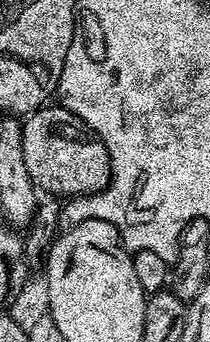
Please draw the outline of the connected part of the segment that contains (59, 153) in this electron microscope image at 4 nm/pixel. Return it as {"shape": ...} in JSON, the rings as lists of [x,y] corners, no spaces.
{"shape":[[[41,107],[27,114],[22,121],[22,159],[26,159],[26,171],[32,184],[37,190],[60,199],[102,192],[112,181],[110,155],[106,147],[84,121],[78,119],[78,115],[62,107],[48,108]]]}

